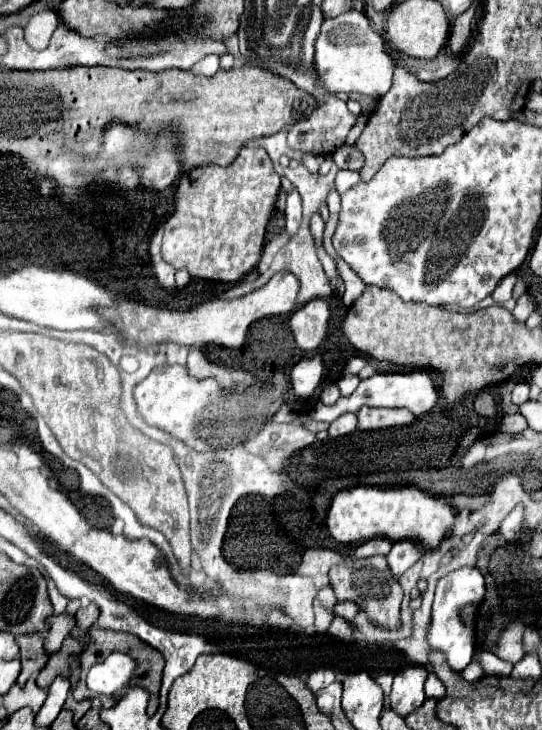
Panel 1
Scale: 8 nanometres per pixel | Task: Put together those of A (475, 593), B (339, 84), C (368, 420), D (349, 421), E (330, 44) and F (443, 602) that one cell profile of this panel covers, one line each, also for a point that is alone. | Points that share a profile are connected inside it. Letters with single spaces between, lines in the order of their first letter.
A F
B E
C
D

